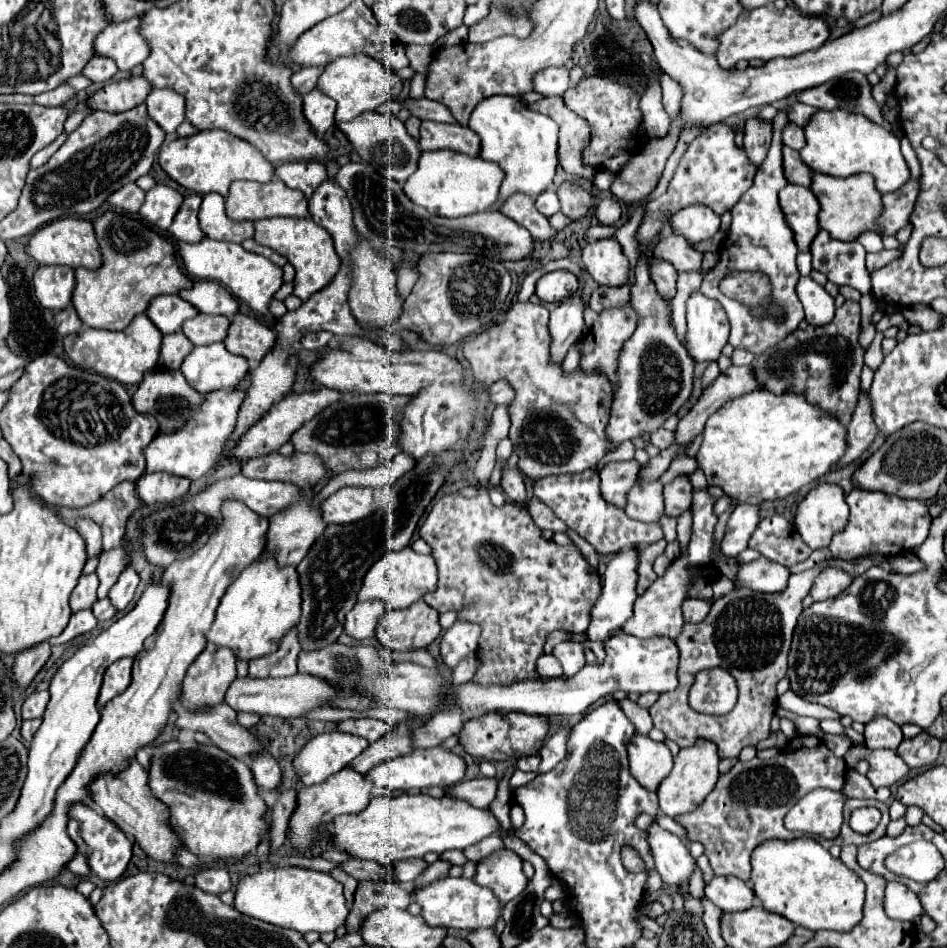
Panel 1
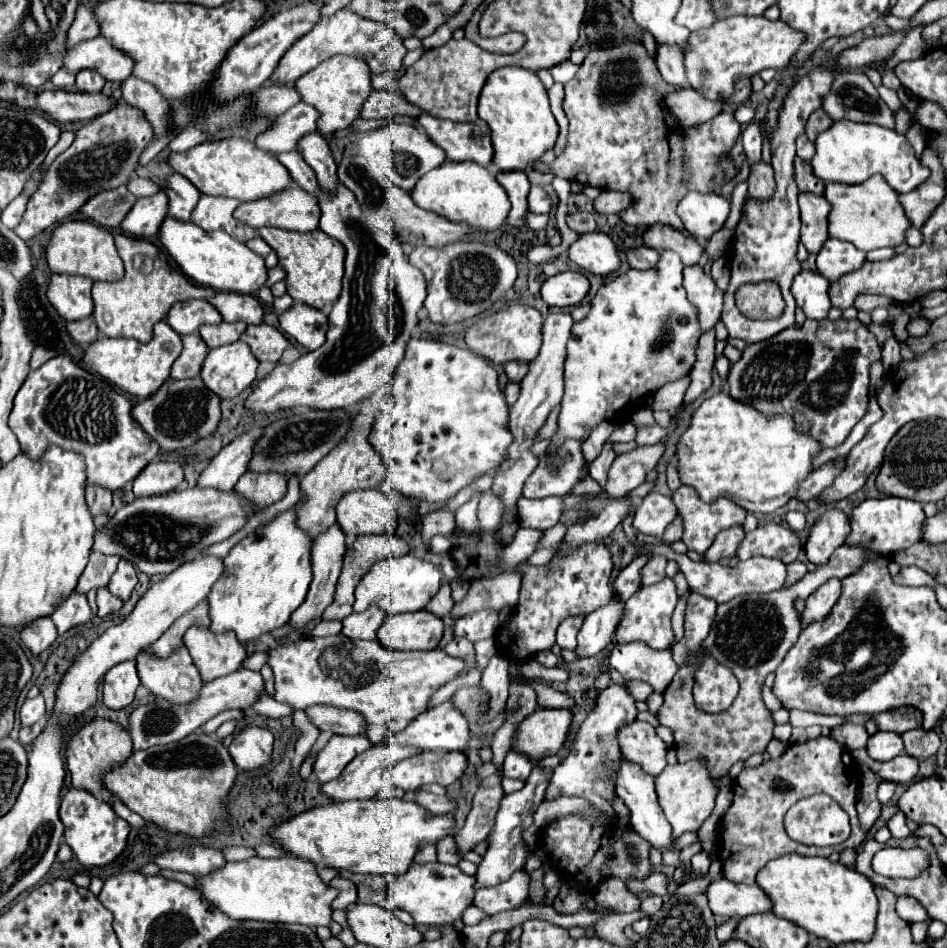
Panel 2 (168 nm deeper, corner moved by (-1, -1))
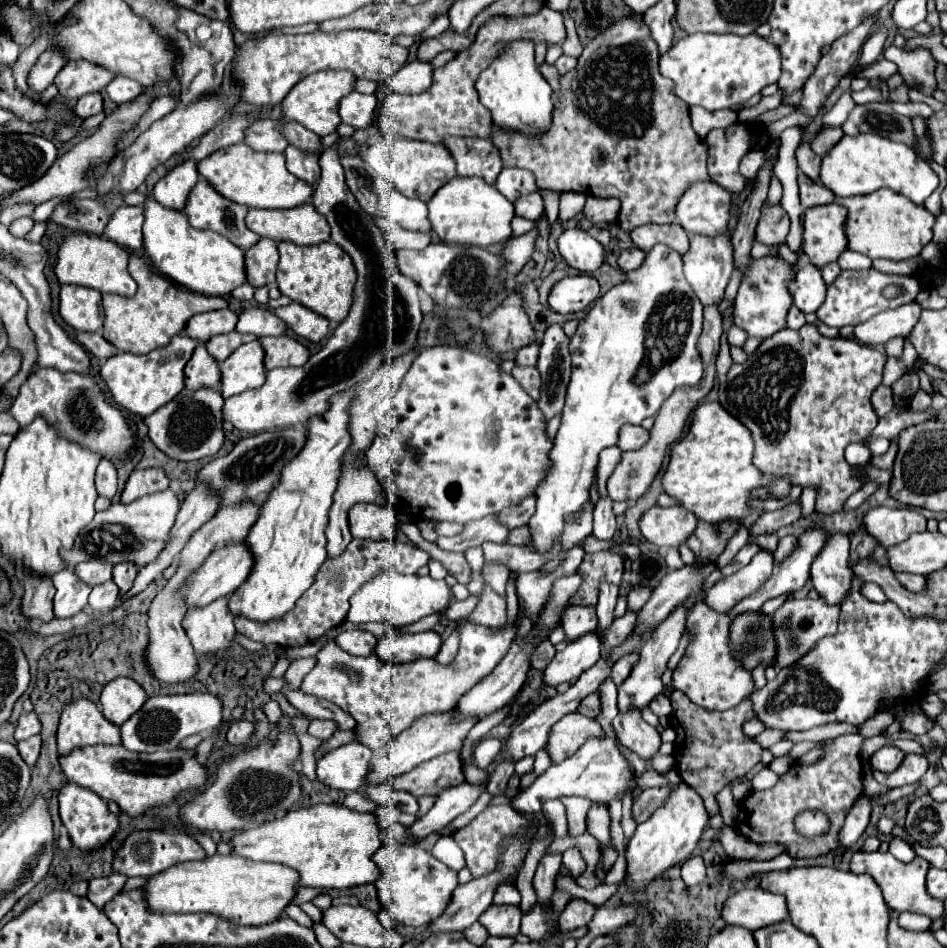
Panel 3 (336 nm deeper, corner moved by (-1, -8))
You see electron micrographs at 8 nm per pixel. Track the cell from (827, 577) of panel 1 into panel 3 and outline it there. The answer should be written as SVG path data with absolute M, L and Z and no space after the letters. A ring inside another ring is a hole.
M821 598L817 600L787 600L781 608L775 610L771 616L773 620L773 632L777 640L777 668L787 668L789 664L795 664L813 648L813 644L819 638L837 634L837 620L839 620L839 608L825 604Z

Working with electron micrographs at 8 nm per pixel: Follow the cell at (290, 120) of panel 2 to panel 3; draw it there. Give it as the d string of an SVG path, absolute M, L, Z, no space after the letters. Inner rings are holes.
M271 118L253 122L245 130L243 142L253 150L263 150L263 152L283 152L287 148L287 140L277 130L277 120L271 120Z

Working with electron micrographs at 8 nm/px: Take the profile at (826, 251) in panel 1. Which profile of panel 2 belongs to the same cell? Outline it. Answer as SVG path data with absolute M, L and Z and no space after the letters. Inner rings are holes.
M827 239L817 253L817 269L827 281L839 281L845 273L853 273L865 263L865 253L847 241Z

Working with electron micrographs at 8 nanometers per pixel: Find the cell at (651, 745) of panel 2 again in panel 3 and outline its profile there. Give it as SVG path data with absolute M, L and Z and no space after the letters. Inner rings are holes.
M641 710L619 712L617 718L613 720L613 728L619 742L631 748L635 754L639 754L643 760L649 760L651 756L657 754L661 736L655 726L647 724L641 718Z

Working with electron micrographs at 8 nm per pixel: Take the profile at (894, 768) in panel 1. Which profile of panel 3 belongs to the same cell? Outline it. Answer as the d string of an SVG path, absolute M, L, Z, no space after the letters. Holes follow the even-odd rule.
M907 754L903 764L893 772L893 774L881 774L881 772L873 772L873 776L883 776L883 780L879 784L885 784L887 788L897 788L897 786L905 786L905 784L915 784L923 778L923 774L929 768L929 760L923 754Z

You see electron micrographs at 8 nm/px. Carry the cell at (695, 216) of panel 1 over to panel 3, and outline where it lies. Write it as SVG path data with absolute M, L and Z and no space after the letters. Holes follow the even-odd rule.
M713 180L693 182L677 202L677 222L689 234L727 232L731 194Z

